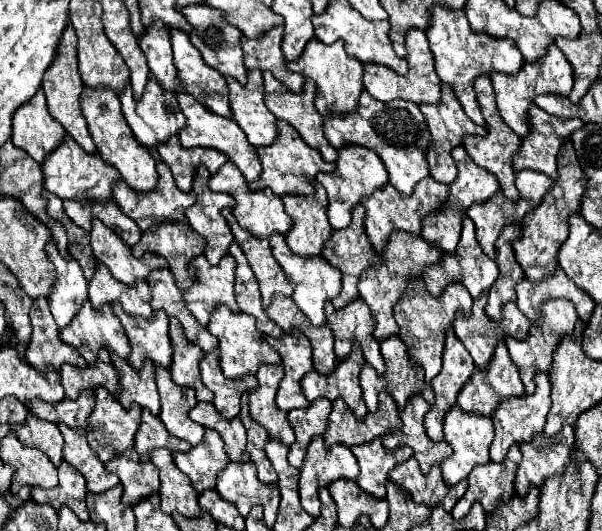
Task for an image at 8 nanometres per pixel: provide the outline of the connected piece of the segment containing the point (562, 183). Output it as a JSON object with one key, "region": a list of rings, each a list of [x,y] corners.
{"region":[[[564,141],[562,149],[560,149],[558,175],[560,177],[558,177],[558,181],[552,183],[548,197],[544,197],[544,201],[536,209],[532,209],[532,213],[528,213],[528,217],[524,217],[522,233],[518,239],[514,239],[514,245],[512,245],[516,261],[522,265],[524,273],[530,281],[546,279],[550,273],[556,271],[556,265],[558,265],[556,253],[558,253],[560,245],[564,243],[564,239],[568,237],[568,217],[580,209],[580,197],[586,191],[586,177],[576,159],[572,141]]]}

